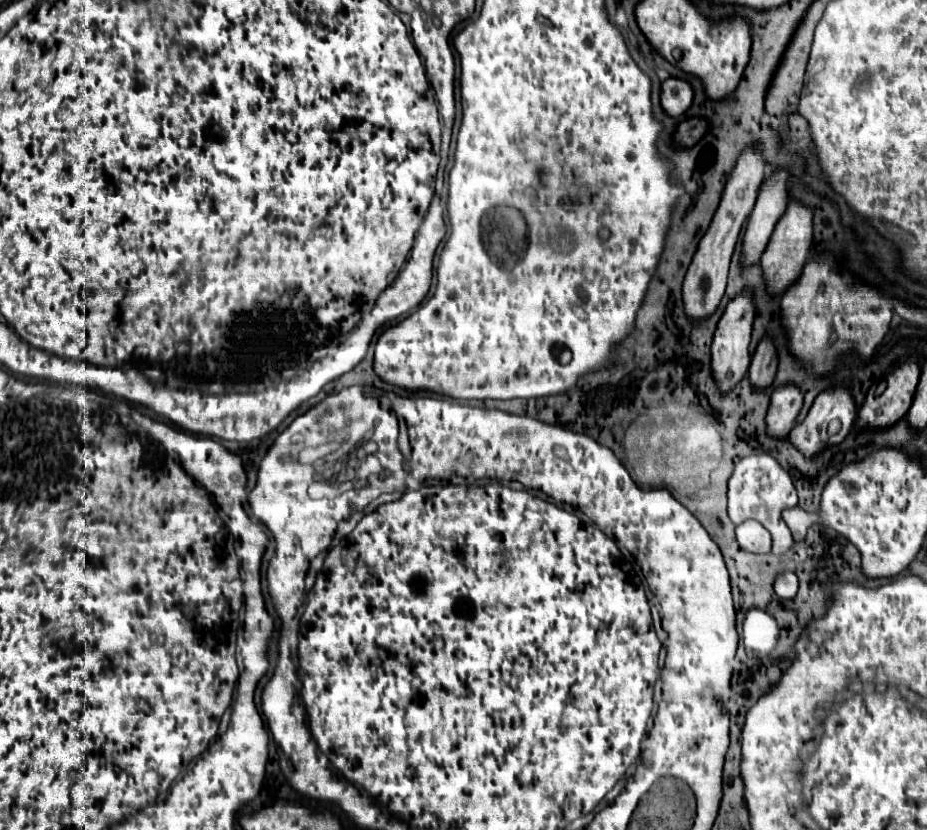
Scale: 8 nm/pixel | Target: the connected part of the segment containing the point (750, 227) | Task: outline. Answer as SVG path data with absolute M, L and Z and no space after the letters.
M775 172L759 188L759 196L743 236L743 250L741 250L743 268L761 262L761 254L767 248L771 230L775 230L775 222L783 216L783 210L787 208L787 194L789 194L789 184L785 172Z

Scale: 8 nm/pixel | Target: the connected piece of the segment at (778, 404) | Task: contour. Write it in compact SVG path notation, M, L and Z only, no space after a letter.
M781 386L771 394L771 404L767 410L767 432L771 434L771 438L789 436L801 404L803 396L795 386Z

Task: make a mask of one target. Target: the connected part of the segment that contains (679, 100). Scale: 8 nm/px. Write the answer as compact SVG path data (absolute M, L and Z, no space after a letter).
M667 78L661 82L661 108L671 118L681 118L693 102L693 90L689 82L679 78Z

